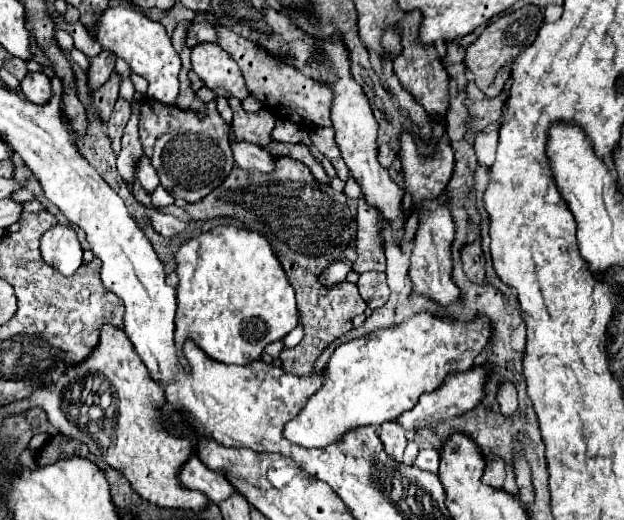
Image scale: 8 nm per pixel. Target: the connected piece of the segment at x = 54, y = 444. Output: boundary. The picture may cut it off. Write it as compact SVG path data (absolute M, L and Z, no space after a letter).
M56 434L36 456L36 462L40 466L44 464L52 464L58 458L66 458L66 456L82 456L82 458L90 458L90 452L86 450L84 444L80 444L78 440L70 440L62 434Z

